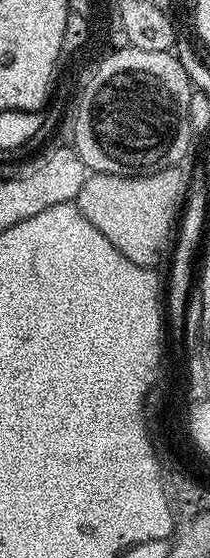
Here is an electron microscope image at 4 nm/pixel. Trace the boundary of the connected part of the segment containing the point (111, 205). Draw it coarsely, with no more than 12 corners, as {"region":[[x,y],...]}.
{"region":[[182,165],[88,173],[78,208],[121,256],[158,267],[187,200]]}

